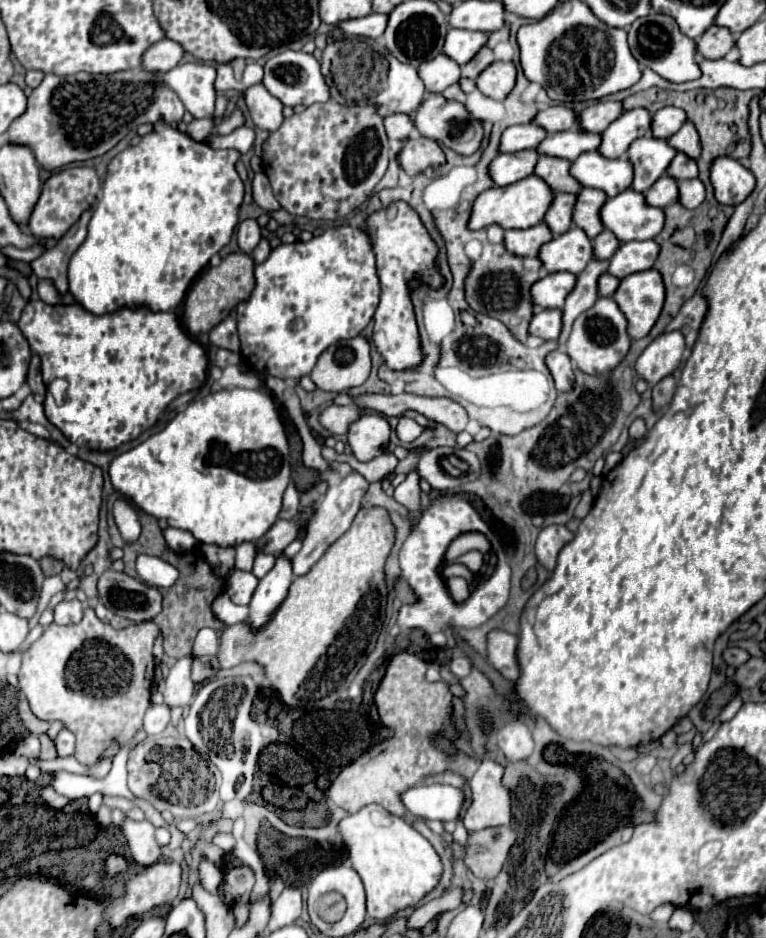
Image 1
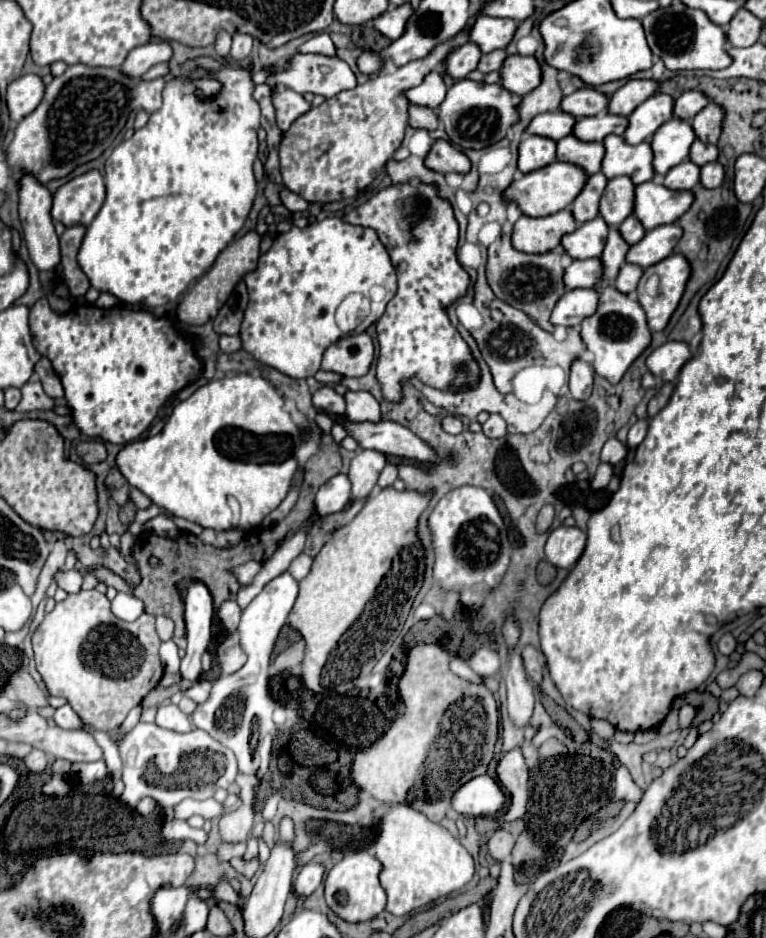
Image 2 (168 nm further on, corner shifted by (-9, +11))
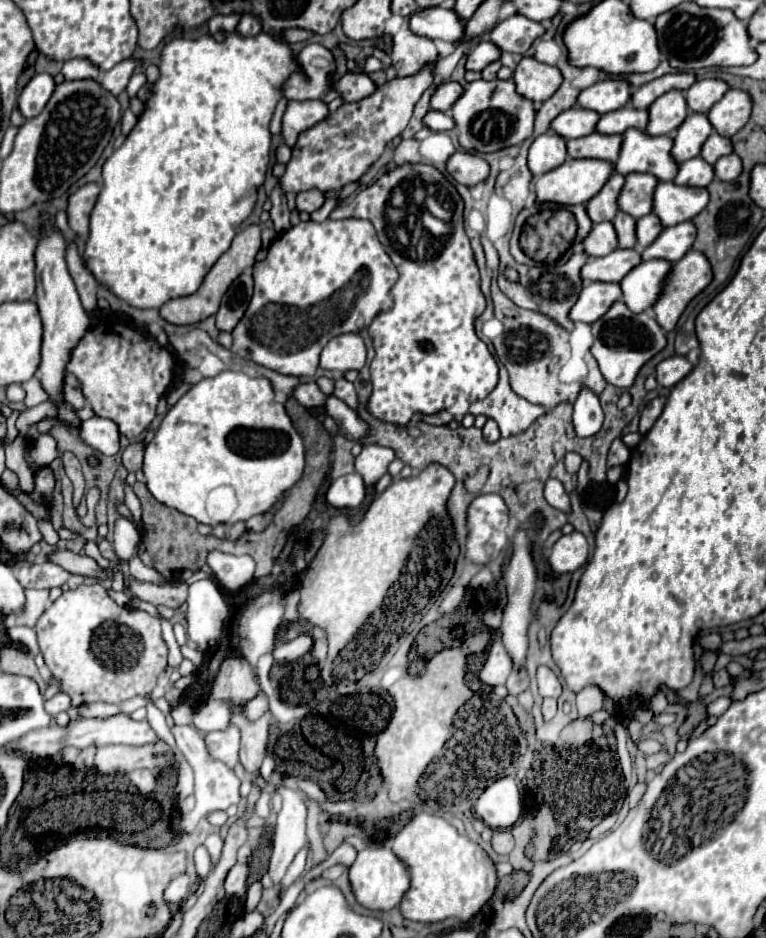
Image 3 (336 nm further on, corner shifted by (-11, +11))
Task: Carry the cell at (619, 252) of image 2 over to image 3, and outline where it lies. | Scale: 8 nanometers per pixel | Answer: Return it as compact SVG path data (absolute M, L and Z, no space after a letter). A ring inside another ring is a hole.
M618 211L612 223L616 227L620 247L634 247L636 245L636 219L632 219L630 215L624 215L624 211Z

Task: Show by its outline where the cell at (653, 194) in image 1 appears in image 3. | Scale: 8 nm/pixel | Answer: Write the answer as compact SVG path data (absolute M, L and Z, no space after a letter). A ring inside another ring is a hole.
M694 157L680 163L680 171L674 183L690 185L690 187L708 187L712 179L714 179L714 167L710 163L704 163L702 157Z

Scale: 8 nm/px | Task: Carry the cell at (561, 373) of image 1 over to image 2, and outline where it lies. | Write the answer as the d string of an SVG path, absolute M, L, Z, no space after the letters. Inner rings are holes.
M574 359L570 367L570 395L586 399L592 393L592 367L584 359Z

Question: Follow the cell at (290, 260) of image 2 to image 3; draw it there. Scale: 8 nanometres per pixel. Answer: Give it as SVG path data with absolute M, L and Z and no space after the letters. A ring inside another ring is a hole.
M326 219L322 223L316 223L316 221L306 221L306 223L298 223L296 227L290 227L288 231L280 233L274 243L270 245L268 249L268 255L264 261L256 263L254 265L254 295L252 295L252 301L250 301L250 309L244 313L244 317L240 319L240 323L234 327L232 331L232 337L234 337L234 343L232 343L232 351L236 355L240 355L242 359L248 359L248 361L254 361L258 365L264 365L268 369L274 369L282 375L294 375L294 377L314 377L316 373L316 367L318 367L318 357L320 357L320 351L322 347L336 335L340 333L350 333L350 331L358 331L358 325L356 325L356 319L362 317L364 319L364 325L368 325L378 313L382 311L388 311L392 307L392 297L390 297L390 289L392 285L398 281L398 271L392 263L392 259L386 255L386 251L382 249L378 237L376 237L376 231L372 227L370 221L366 219L338 219L338 221L332 221L332 219Z

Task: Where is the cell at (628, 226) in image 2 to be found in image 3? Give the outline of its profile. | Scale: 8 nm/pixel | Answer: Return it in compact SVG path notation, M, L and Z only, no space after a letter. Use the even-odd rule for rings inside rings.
M650 213L650 215L644 215L642 219L638 219L638 223L636 223L636 235L638 235L638 245L640 247L648 247L658 235L660 235L660 231L662 231L664 227L662 227L662 223L660 223L660 219L656 219L656 215L654 213Z

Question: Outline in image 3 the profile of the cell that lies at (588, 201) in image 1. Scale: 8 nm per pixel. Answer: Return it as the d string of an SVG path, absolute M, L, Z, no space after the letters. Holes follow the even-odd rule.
M630 173L626 175L624 189L618 197L618 205L624 213L630 213L634 219L640 219L652 211L652 191L656 189L658 179L654 175Z

